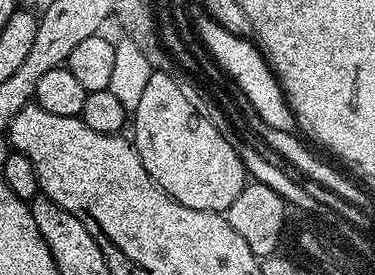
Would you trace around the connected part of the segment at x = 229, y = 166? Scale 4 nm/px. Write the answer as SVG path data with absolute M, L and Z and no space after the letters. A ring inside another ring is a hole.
M154 71L149 76L141 95L141 101L133 111L133 141L135 150L141 156L141 164L145 164L145 172L149 172L152 180L173 200L185 204L185 208L226 212L229 204L237 200L241 188L249 181L247 169L241 164L236 143L230 138L221 136L205 116L201 116L189 104L188 98L181 92L174 73Z

